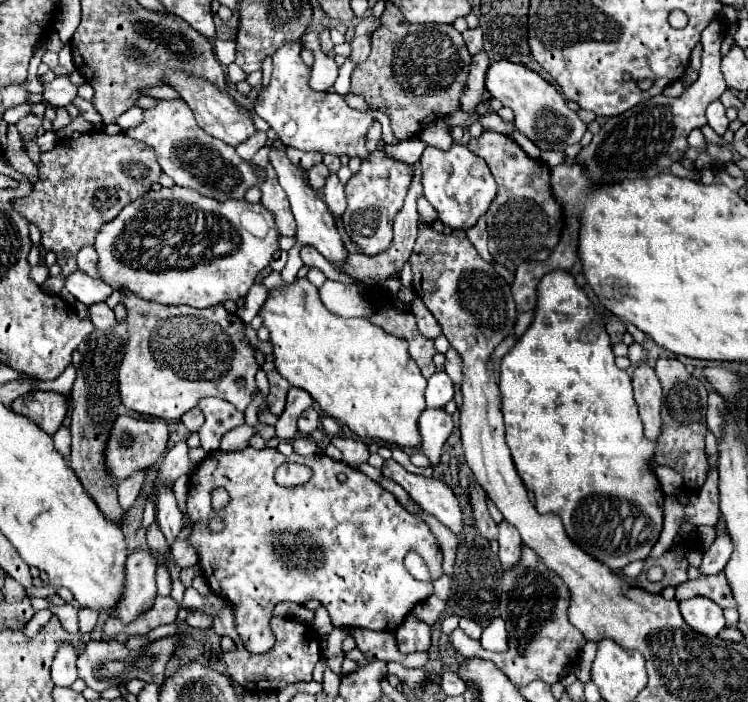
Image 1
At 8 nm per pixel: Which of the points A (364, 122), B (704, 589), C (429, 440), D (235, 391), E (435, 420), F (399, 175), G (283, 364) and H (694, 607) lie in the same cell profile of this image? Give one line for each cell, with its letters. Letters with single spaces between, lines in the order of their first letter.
A
B
C E
D
F
G
H

